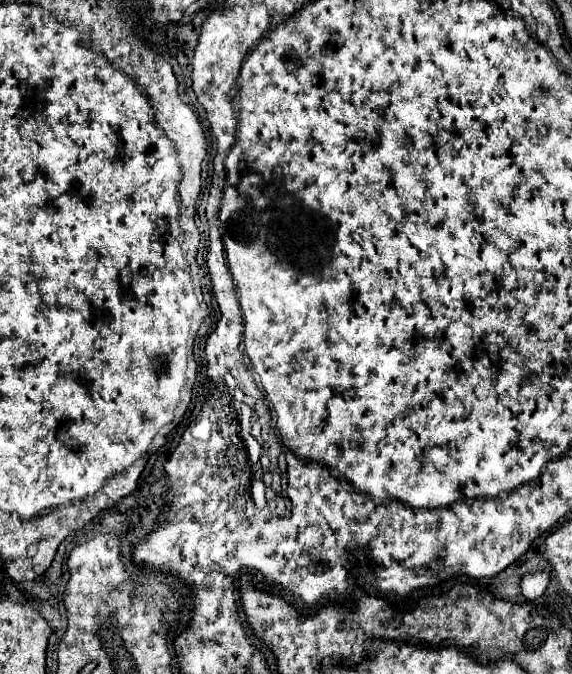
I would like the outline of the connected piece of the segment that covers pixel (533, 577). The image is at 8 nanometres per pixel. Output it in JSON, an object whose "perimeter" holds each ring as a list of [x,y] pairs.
{"perimeter":[[[547,571],[529,573],[521,579],[521,593],[527,601],[535,601],[545,593],[547,585],[549,585],[549,573]]]}

